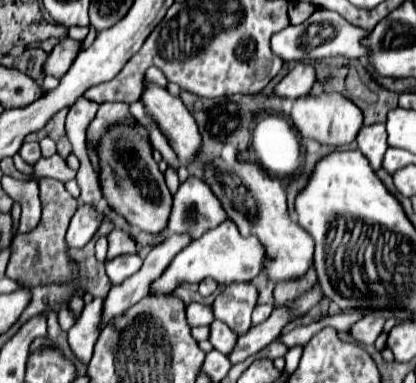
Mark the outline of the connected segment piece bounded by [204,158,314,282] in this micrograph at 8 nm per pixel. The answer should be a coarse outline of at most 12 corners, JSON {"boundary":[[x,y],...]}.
{"boundary":[[256,162],[204,164],[204,182],[274,282],[304,276],[314,240],[282,180]]}

